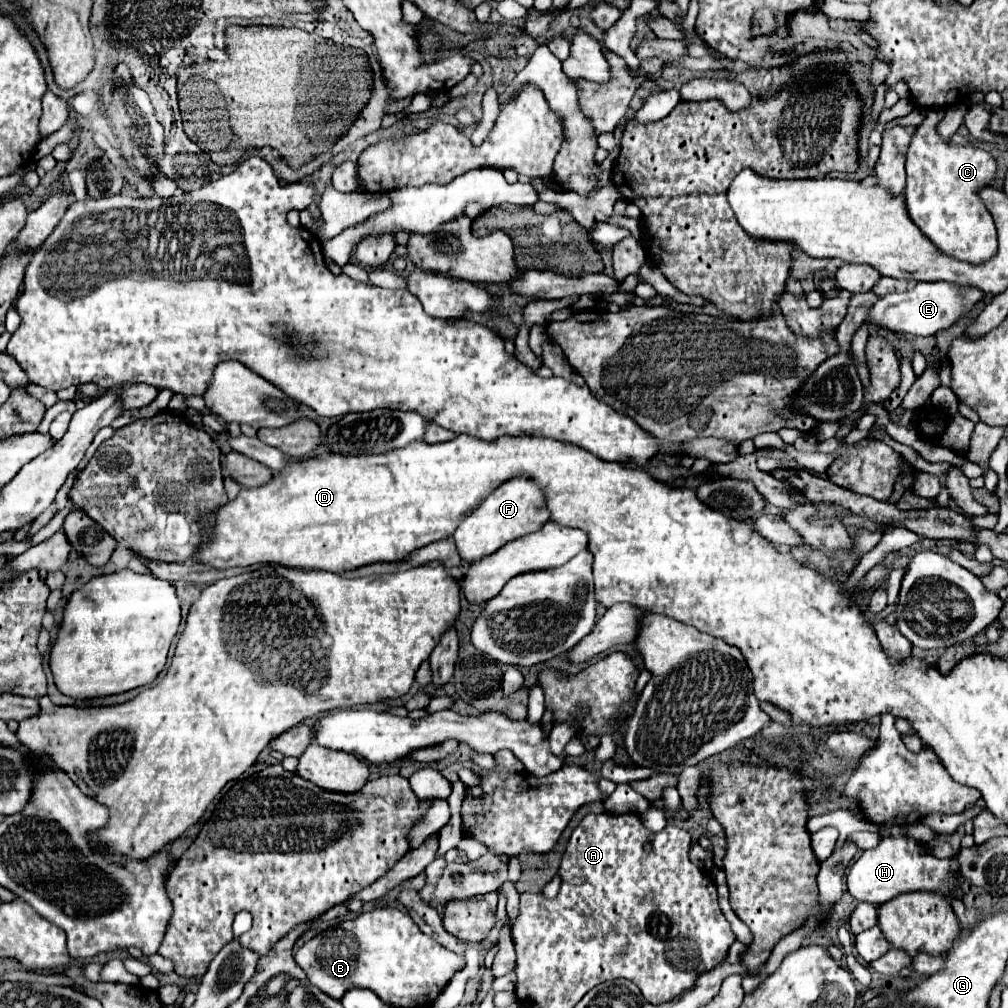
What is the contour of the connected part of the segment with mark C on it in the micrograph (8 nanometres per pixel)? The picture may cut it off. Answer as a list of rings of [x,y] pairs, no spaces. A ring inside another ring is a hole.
[[[943,111],[927,113],[925,121],[917,127],[907,151],[907,187],[905,205],[911,221],[923,235],[945,255],[961,261],[981,265],[997,253],[997,233],[991,213],[979,197],[983,187],[989,187],[997,173],[997,163],[991,153],[975,145],[955,145],[937,133],[937,123]]]

